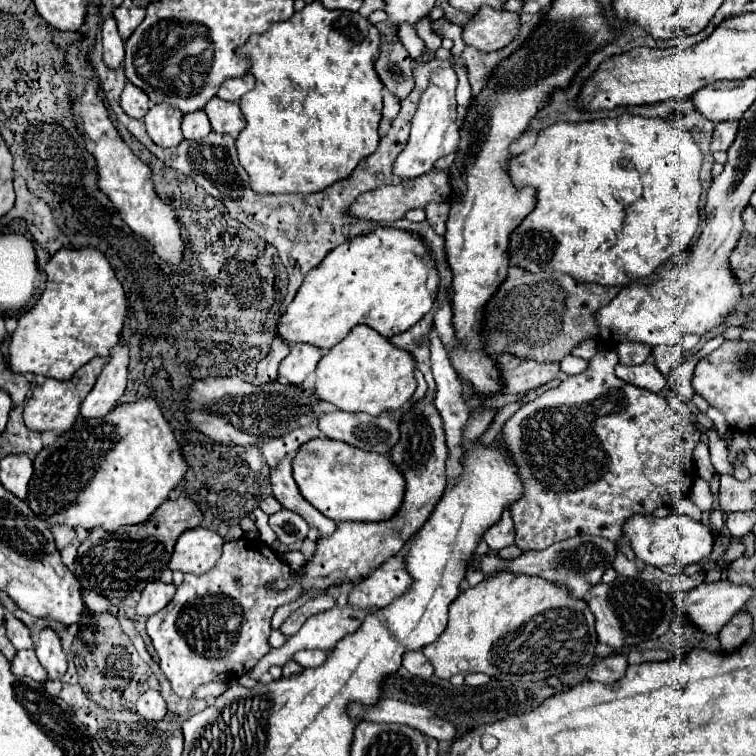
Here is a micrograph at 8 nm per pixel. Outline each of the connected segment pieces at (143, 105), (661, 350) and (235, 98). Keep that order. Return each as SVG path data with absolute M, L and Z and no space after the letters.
M131 82L125 84L125 90L121 94L121 108L127 112L127 116L143 118L149 112L149 102L149 96L141 92L141 88L137 88Z
M655 346L651 350L653 364L659 368L659 372L663 376L667 376L671 372L671 368L675 368L681 362L681 356L683 356L681 346Z
M245 74L245 76L237 76L237 78L229 78L221 84L217 96L229 102L239 102L239 98L243 94L247 94L251 88L255 86L255 78L253 74Z

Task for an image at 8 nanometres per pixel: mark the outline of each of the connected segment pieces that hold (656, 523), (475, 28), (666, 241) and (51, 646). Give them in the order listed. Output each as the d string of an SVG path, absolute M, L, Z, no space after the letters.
M675 512L665 518L657 518L653 514L635 514L625 520L623 524L623 534L629 538L631 550L639 560L645 564L651 564L655 568L661 568L665 564L675 564L679 568L685 568L689 564L699 562L701 558L707 558L711 548L713 548L713 536L711 528L691 520L689 516Z
M485 8L477 20L471 18L467 22L463 28L463 40L481 52L493 52L511 44L519 30L521 20L517 12L493 12L493 8Z
M621 114L619 118L605 118L605 120L593 120L593 122L557 122L543 130L535 142L535 146L519 156L515 156L509 162L509 176L513 184L525 184L535 188L535 208L533 212L513 230L509 240L509 262L513 266L519 266L527 272L543 272L553 270L561 274L573 276L581 284L603 284L603 286L629 286L633 280L639 282L647 276L651 276L663 262L673 258L675 254L681 254L689 248L693 236L699 228L699 198L701 198L701 170L703 154L691 134L673 120L661 120L661 118L643 118L643 116L631 116Z
M43 628L35 638L35 652L39 662L45 666L49 680L61 678L67 670L67 654L63 652L61 640L53 628Z

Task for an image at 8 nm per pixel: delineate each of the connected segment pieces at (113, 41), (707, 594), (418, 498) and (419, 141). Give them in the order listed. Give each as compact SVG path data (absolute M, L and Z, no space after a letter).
M107 18L101 26L101 44L103 44L103 62L109 68L119 68L125 58L125 44L117 32L115 18Z
M719 580L693 588L683 600L683 612L707 634L717 634L729 618L739 612L753 596L751 584Z
M419 400L415 404L409 404L409 412L403 414L401 422L401 438L391 450L391 460L399 466L407 480L405 500L397 516L385 522L341 522L337 524L337 532L333 536L325 536L325 540L319 538L317 550L305 566L305 578L299 578L303 590L363 580L371 570L397 556L407 540L427 522L445 490L447 460L445 432L441 416L433 402Z
M441 70L431 78L429 88L423 92L419 110L413 118L413 126L411 126L411 136L407 140L407 146L403 148L403 152L397 156L395 166L393 166L393 174L399 180L413 180L419 178L427 172L431 172L435 168L435 162L451 152L457 150L459 146L459 130L455 124L455 88L457 88L457 76L453 70Z

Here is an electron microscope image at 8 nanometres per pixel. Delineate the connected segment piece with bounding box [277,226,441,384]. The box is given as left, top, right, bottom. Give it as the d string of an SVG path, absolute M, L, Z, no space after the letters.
M379 226L369 234L347 240L305 276L295 300L281 316L277 332L287 342L309 344L291 346L289 356L279 366L279 376L289 384L301 384L315 372L323 356L321 348L333 348L357 324L369 324L387 338L409 330L433 310L439 280L433 252L419 232Z

